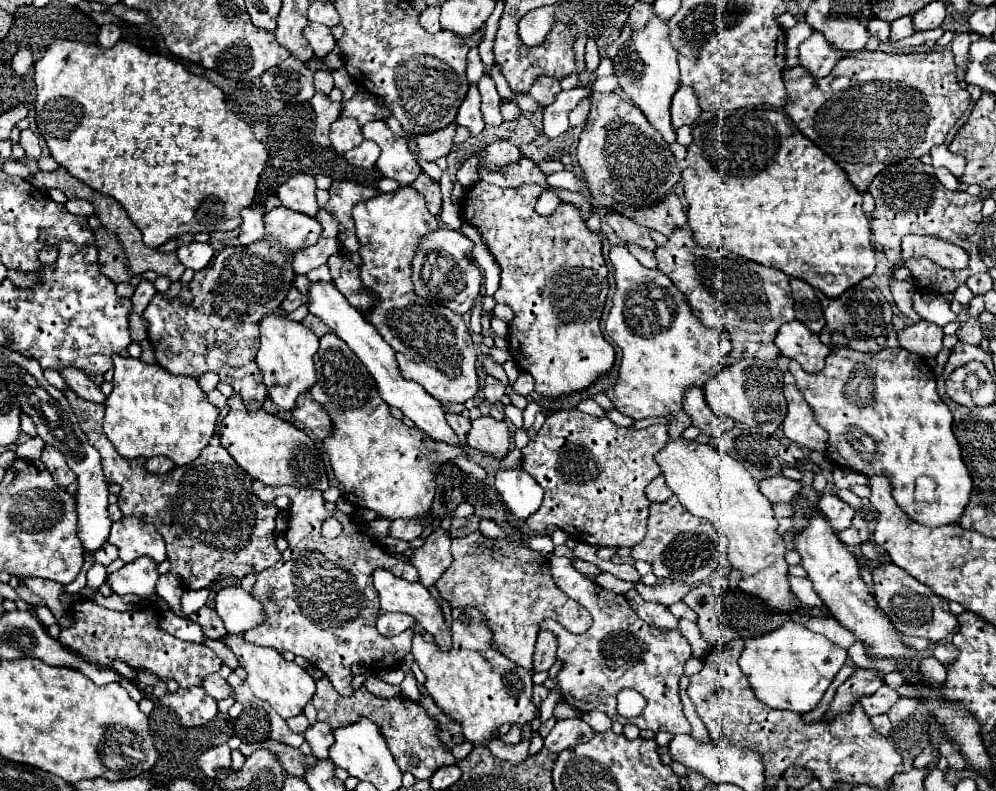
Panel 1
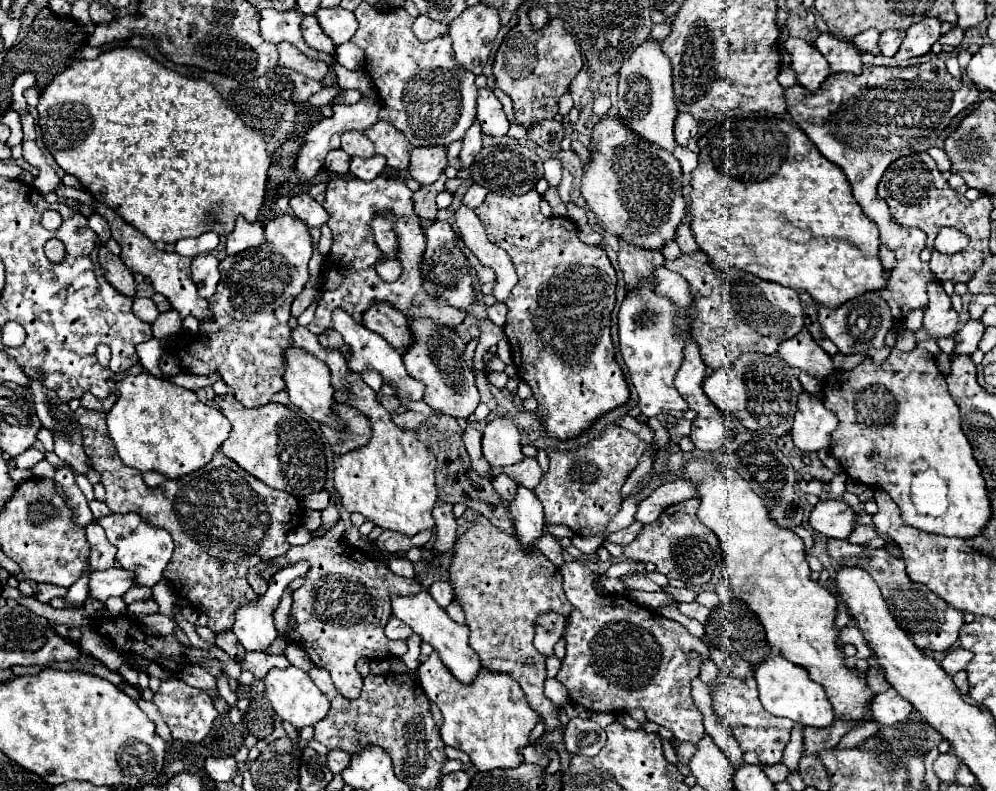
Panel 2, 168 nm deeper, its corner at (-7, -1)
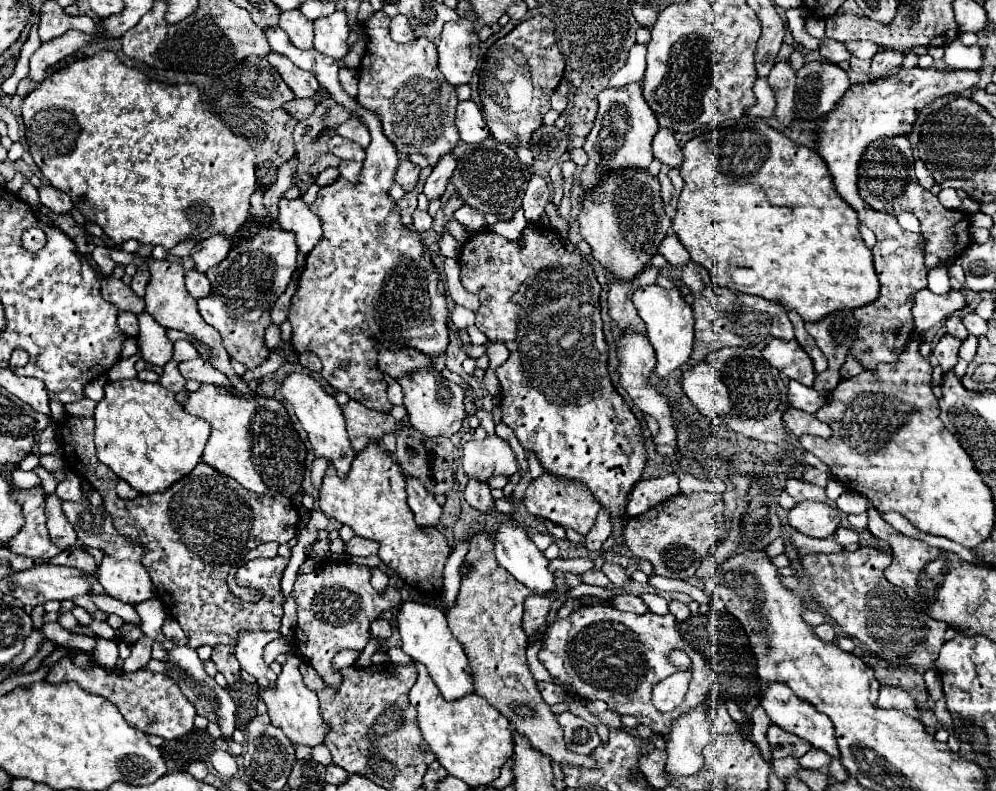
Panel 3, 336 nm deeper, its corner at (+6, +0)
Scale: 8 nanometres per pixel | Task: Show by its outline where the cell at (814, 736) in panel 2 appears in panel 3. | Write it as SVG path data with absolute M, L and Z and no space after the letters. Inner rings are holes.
M771 724L769 726L769 744L773 748L773 758L801 758L807 750L811 750L811 744L807 744L807 740L801 740L799 736L781 730L779 726Z

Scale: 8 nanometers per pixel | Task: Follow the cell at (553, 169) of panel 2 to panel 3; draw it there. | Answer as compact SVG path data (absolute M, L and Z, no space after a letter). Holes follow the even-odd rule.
M533 172L527 186L527 194L523 198L523 210L525 210L525 218L529 222L539 222L539 216L545 210L545 204L549 202L549 186L547 182Z

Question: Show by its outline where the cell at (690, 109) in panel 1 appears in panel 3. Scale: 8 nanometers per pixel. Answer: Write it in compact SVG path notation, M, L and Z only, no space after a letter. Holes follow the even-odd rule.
M661 128L657 132L657 136L653 138L653 154L655 158L659 158L663 164L669 166L681 166L683 162L683 152L675 140L675 132L671 132L669 128Z

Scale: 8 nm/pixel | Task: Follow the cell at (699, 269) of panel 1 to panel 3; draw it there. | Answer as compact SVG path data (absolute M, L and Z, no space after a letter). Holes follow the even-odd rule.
M695 262L681 264L681 266L667 264L661 268L661 274L669 274L671 280L679 280L693 294L695 342L693 342L693 354L689 362L683 366L683 370L689 370L691 366L703 362L707 354L713 354L715 350L725 346L743 346L743 348L763 350L763 346L767 346L767 342L771 342L773 338L781 338L781 340L793 338L791 320L787 318L787 312L783 306L779 306L779 302L715 286L705 266L699 266Z

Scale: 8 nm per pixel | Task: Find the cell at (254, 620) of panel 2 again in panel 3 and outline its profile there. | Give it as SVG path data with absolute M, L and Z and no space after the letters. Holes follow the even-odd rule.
M255 630L237 632L237 644L233 646L235 656L237 656L241 668L257 678L259 686L273 686L273 682L277 678L277 674L263 660L263 648L265 648L265 644L269 644L271 640L275 640L279 636L283 636L283 634L281 632L265 634L265 632L255 632Z

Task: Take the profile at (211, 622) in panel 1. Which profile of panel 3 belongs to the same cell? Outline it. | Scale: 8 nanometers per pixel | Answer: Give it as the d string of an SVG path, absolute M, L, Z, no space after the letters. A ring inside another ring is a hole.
M215 646L213 648L213 656L211 660L217 664L217 670L227 678L229 686L233 686L237 680L239 680L239 662L233 654L233 648L231 646Z

